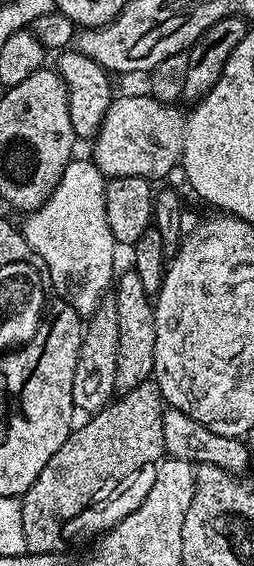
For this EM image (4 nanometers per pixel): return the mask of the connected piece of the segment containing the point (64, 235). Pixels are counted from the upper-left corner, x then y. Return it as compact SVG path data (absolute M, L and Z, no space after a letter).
M69 162L50 197L25 218L24 239L33 255L44 261L43 269L50 286L52 281L56 289L55 297L71 304L81 316L92 315L113 285L118 251L110 224L106 224L106 179L96 163Z

